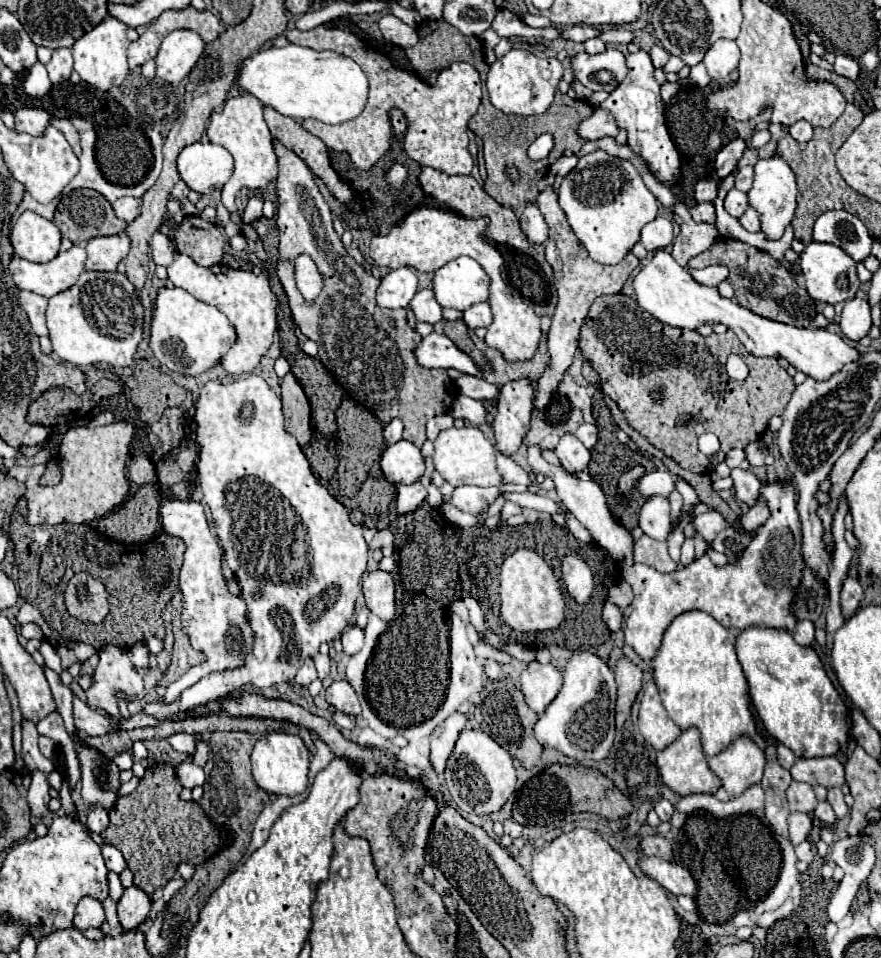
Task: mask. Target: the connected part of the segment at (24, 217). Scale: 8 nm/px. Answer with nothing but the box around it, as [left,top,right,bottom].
[11,212,61,264]

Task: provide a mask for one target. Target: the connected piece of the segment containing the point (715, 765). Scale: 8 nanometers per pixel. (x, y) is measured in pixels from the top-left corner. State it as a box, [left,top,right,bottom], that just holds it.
[709,736,765,796]

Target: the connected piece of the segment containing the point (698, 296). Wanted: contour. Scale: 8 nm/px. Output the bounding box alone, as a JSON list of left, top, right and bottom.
[633,250,859,380]

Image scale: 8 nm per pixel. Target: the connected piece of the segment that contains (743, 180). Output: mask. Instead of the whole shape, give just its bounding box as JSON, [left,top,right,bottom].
[735,166,753,192]

